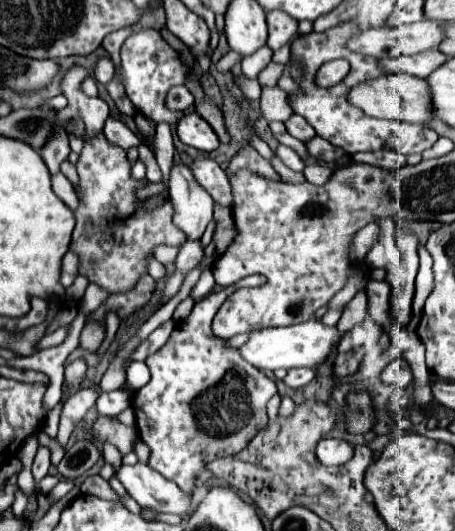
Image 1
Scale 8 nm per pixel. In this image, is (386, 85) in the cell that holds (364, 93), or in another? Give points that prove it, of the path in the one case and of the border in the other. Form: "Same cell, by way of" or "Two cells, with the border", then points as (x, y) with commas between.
Same cell, by way of (377, 96)

